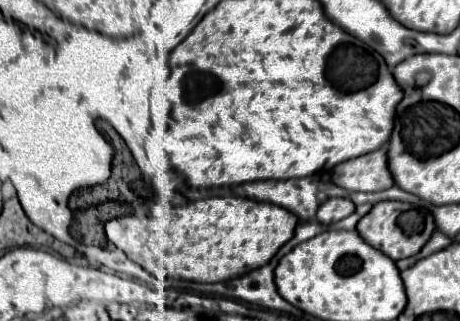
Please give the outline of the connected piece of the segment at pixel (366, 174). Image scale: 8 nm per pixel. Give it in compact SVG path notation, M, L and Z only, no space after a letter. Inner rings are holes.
M381 147L373 153L339 163L333 169L333 181L347 191L383 191L393 187L387 151Z

